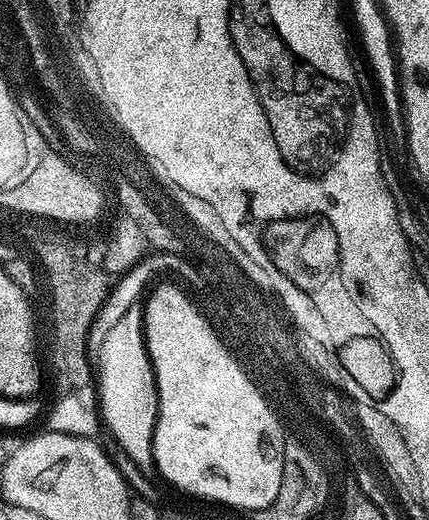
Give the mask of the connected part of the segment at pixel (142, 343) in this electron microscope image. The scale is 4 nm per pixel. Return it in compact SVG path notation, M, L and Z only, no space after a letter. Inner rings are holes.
M126 312L124 322L118 321L102 344L98 357L98 406L102 411L106 430L116 437L124 454L140 469L144 478L156 478L156 436L160 396L156 389L156 371L146 345L145 331L136 334L136 314Z

